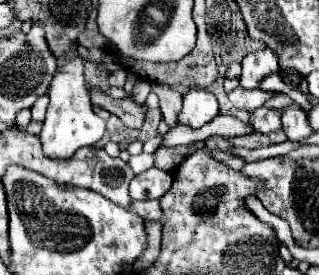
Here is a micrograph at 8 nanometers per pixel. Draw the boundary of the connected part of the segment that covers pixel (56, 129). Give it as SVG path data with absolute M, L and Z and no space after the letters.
M80 55L68 59L64 65L60 65L54 73L54 79L48 89L50 105L44 121L44 129L40 133L40 141L44 147L44 153L54 159L68 159L78 151L80 147L94 145L104 137L106 121L102 121L94 111L90 103L90 89L86 87L84 79L84 59Z

